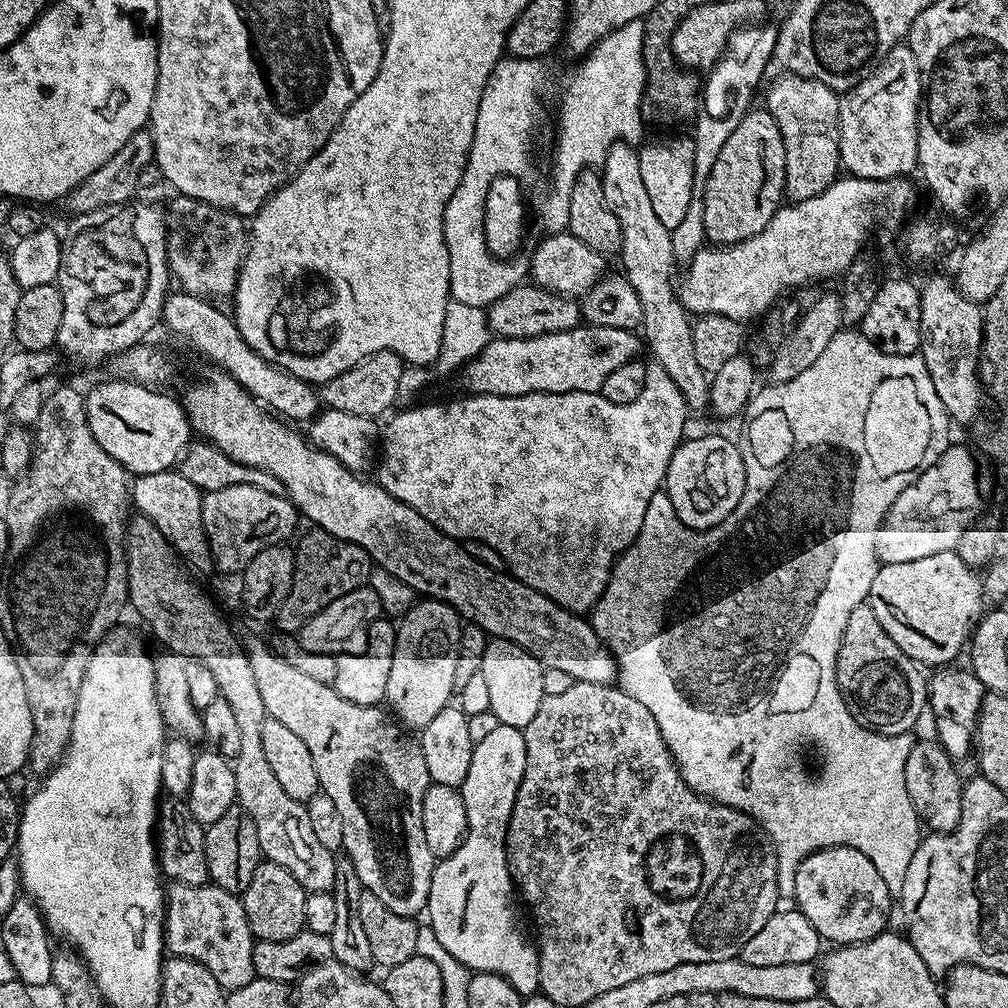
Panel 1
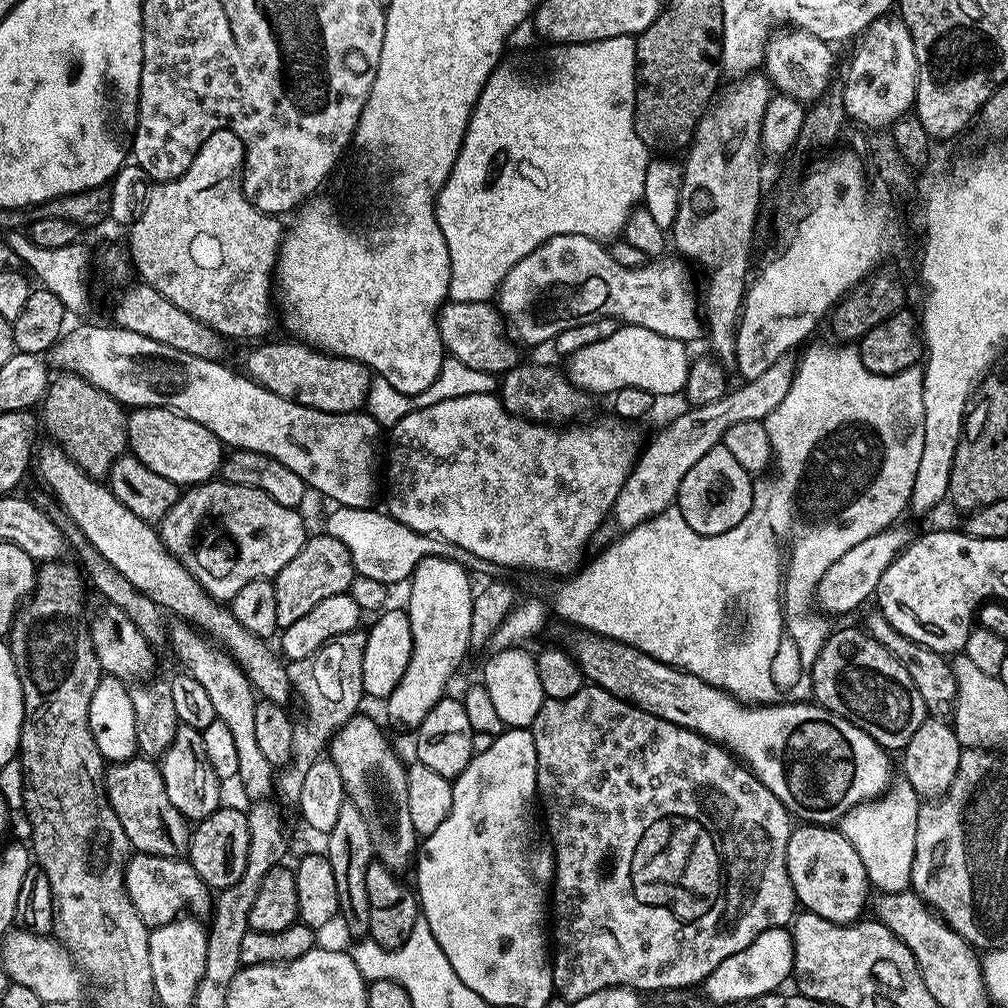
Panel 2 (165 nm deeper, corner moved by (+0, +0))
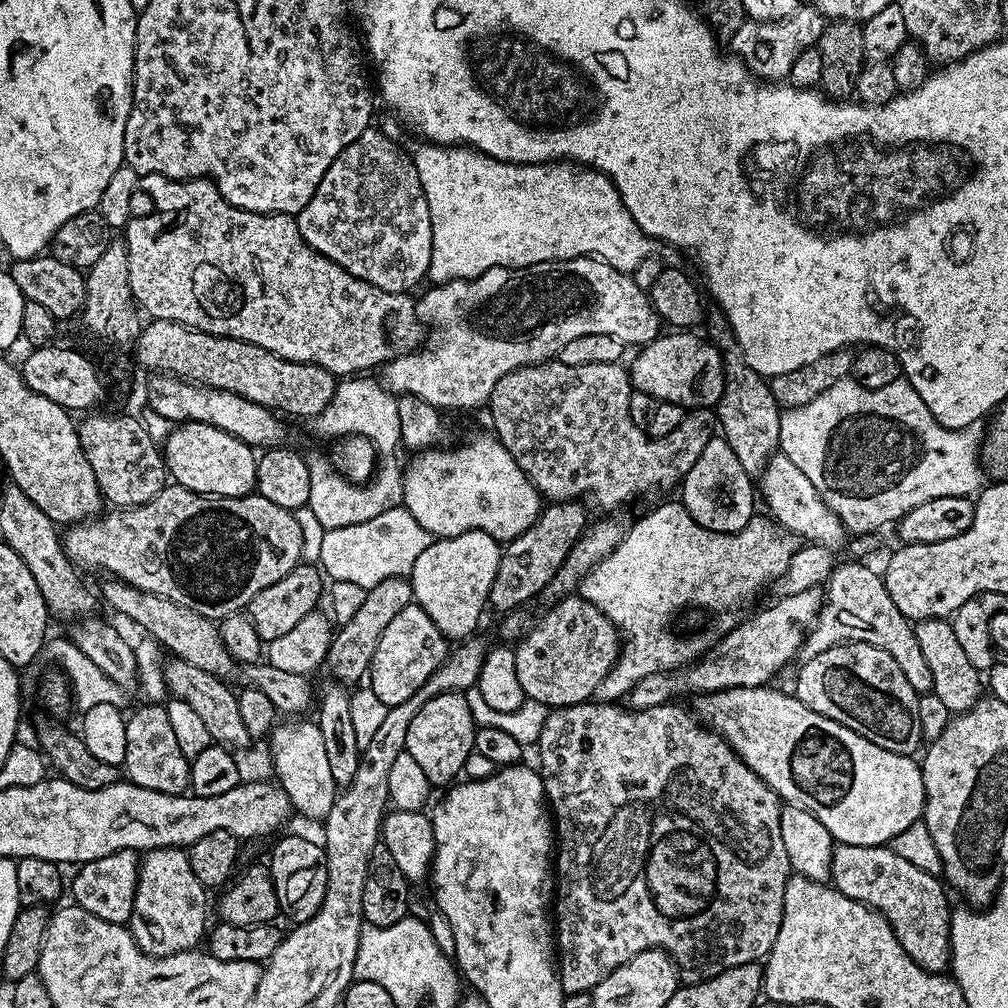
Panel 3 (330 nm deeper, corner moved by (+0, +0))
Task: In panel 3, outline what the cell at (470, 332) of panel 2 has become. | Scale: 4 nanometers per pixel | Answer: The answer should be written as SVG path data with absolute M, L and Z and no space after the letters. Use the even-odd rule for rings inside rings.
M141 176L140 188L142 189L143 195L145 192L145 194L148 195L150 199L152 199L152 204L154 207L156 207L156 209L154 209L153 212L146 213L145 216L140 216L140 214L133 215L132 219L128 221L126 227L123 229L122 239L124 241L124 245L128 247L128 265L130 266L130 290L132 291L132 296L135 298L137 305L139 305L139 307L143 309L143 311L147 313L147 315L151 317L151 319L176 320L178 321L178 323L184 324L188 328L197 328L200 332L209 332L210 334L214 334L215 336L229 336L230 338L234 338L235 340L245 340L246 342L250 342L254 346L262 346L262 350L278 354L279 356L281 356L282 358L286 358L290 362L302 362L303 364L322 366L322 370L331 372L332 375L337 378L347 378L357 374L364 374L369 371L367 368L377 367L376 369L379 369L381 366L387 364L388 361L393 360L398 356L405 356L405 354L414 351L416 348L419 348L420 345L424 343L426 339L426 329L424 327L424 323L418 318L418 314L416 313L416 300L413 299L413 297L411 297L408 292L387 292L386 290L382 290L378 286L374 286L370 282L366 282L362 278L358 278L354 274L350 274L342 266L338 266L330 258L326 258L325 256L323 256L322 253L316 252L302 238L297 217L287 216L286 214L278 214L277 212L244 212L243 210L241 210L241 208L235 208L234 206L230 206L226 202L226 198L222 198L222 194L220 193L220 191L218 191L218 189L216 189L216 185L207 178L201 178L198 180L171 180L170 178L166 178L165 176Z

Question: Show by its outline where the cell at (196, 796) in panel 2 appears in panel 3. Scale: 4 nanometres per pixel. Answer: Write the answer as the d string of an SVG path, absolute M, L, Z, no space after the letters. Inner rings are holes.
M144 702L142 704L141 708L133 716L129 715L127 717L126 758L122 765L127 779L146 790L158 790L162 794L174 794L178 796L187 793L190 788L188 783L190 761L182 754L182 749L178 746L178 741L174 739L174 729L170 726L167 707L160 702Z

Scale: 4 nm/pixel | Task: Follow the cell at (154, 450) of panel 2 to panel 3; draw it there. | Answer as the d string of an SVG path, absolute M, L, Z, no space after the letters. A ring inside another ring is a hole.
M197 420L177 423L163 441L162 451L167 475L186 490L211 496L253 495L258 459L253 445L242 442L226 430L218 430L218 426Z

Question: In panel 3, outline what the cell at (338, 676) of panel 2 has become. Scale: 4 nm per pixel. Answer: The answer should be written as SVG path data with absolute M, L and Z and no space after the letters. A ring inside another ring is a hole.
M403 575L386 578L384 582L367 589L362 606L348 622L335 629L326 661L326 668L332 671L331 679L345 686L353 686L363 676L365 679L372 666L374 650L378 650L378 641L386 626L390 626L390 618L395 618L401 610L406 610L410 603L413 603L412 581Z

